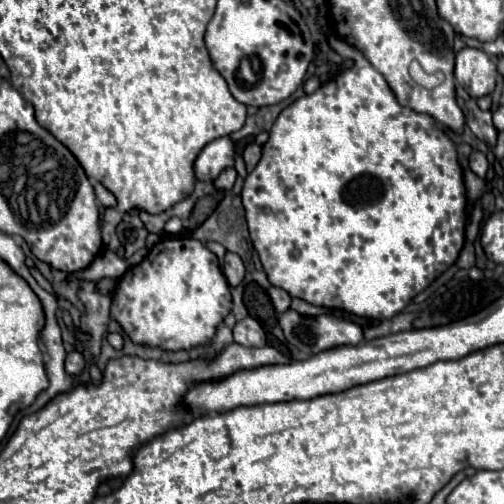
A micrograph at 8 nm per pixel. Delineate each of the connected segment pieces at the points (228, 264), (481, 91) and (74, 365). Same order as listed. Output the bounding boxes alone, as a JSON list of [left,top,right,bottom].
[[223,252,245,286],[455,48,497,98],[65,352,85,376]]

